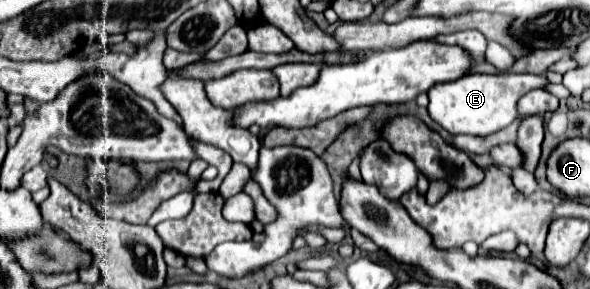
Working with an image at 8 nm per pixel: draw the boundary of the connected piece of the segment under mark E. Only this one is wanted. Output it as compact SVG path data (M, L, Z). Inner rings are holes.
M464 75L456 81L438 83L428 91L428 113L448 133L490 135L518 119L518 99L532 89L546 85L544 75Z

